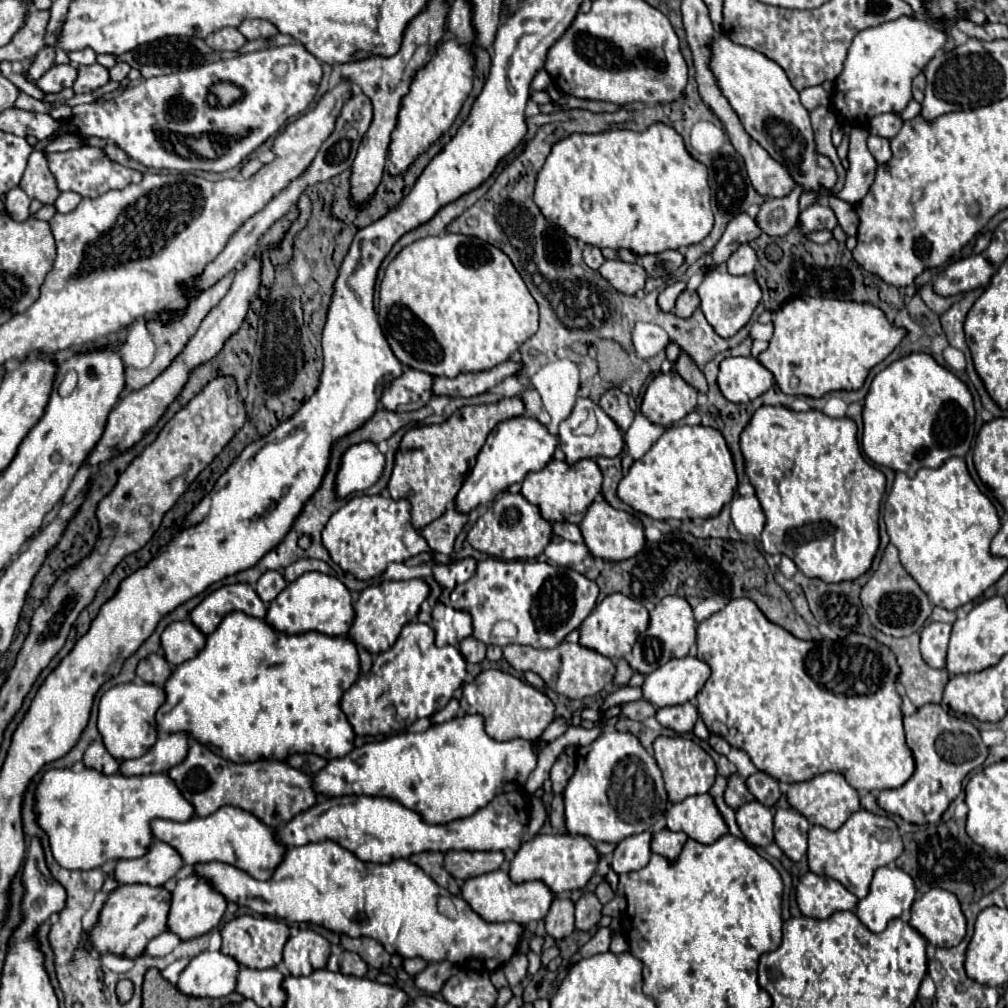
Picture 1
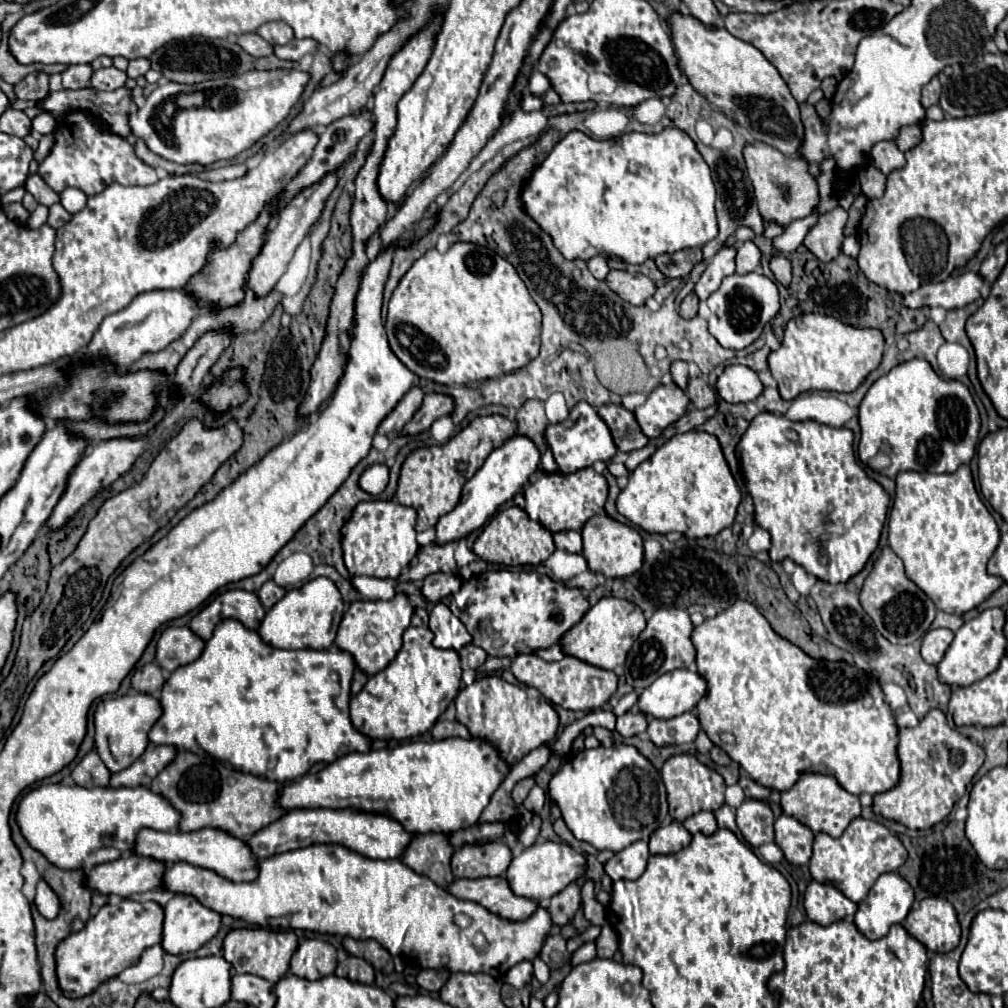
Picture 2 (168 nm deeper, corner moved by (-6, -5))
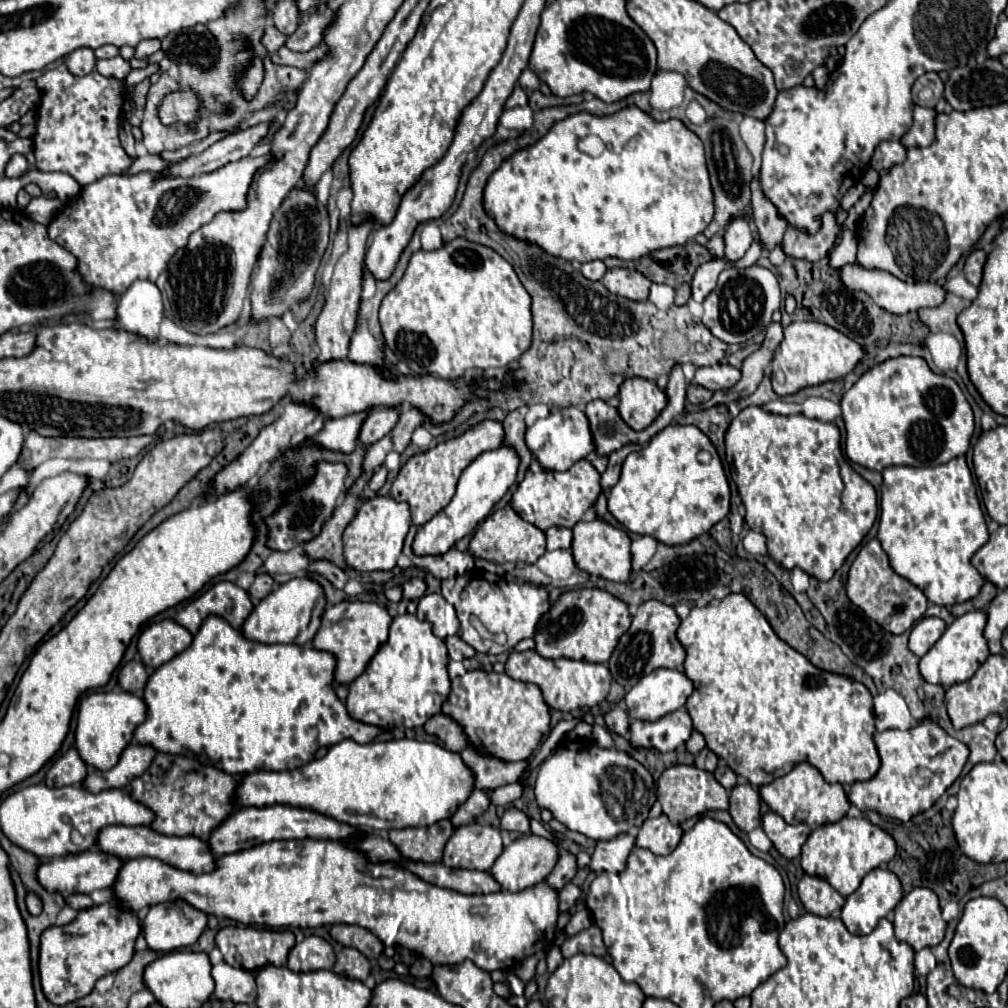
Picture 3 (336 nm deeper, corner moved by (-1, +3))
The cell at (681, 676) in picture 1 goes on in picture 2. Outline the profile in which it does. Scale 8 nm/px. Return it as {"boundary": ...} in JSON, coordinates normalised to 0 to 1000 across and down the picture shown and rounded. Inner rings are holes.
{"boundary":[[[668,665],[654,671],[634,690],[634,704],[648,712],[670,712],[684,706],[697,692],[701,677],[686,665]]]}

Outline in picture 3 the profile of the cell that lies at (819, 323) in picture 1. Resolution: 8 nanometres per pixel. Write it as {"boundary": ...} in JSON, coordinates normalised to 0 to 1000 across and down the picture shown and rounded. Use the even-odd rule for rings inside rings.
{"boundary":[[[810,317],[786,319],[778,325],[778,337],[774,339],[766,355],[766,363],[780,371],[778,381],[772,381],[766,375],[768,389],[772,393],[782,393],[800,383],[810,383],[815,379],[837,375],[847,367],[847,363],[855,355],[857,355],[855,343],[851,343],[851,339],[847,339],[845,335],[837,333],[833,327],[827,327],[825,323],[819,323],[817,319],[810,319]]]}

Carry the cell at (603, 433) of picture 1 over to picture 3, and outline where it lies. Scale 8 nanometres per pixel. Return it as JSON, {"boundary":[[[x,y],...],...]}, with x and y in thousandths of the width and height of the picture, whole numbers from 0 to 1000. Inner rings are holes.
{"boundary":[[[571,403],[556,405],[556,407],[548,409],[546,413],[532,417],[522,427],[522,440],[528,446],[528,450],[532,452],[532,456],[542,466],[563,466],[569,458],[581,454],[583,450],[587,450],[591,446],[589,433],[585,427],[585,419],[583,419],[581,411]]]}

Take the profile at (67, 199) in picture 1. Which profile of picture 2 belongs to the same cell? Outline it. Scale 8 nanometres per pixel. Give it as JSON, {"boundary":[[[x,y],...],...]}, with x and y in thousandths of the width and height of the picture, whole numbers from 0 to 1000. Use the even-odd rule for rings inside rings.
{"boundary":[[[66,187],[61,190],[61,202],[68,212],[76,212],[86,202],[86,194],[78,187]]]}

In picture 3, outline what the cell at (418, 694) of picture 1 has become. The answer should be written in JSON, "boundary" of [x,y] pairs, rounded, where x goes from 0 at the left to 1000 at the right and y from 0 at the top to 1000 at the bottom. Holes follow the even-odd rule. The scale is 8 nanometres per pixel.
{"boundary":[[[411,609],[393,611],[387,621],[385,637],[377,641],[363,667],[347,677],[345,685],[343,702],[351,714],[385,724],[393,720],[421,720],[425,712],[437,708],[446,688],[442,639],[429,629],[425,617],[415,615]]]}

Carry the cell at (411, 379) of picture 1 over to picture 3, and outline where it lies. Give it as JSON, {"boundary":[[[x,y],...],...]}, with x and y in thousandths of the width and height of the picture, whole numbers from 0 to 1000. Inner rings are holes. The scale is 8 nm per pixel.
{"boundary":[[[375,403],[375,405],[367,407],[359,421],[359,427],[357,427],[357,438],[371,440],[381,431],[385,431],[393,419],[395,419],[393,403]]]}

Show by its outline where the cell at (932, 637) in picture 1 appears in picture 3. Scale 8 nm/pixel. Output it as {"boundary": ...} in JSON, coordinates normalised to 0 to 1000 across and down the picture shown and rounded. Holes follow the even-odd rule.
{"boundary":[[[915,613],[903,627],[903,645],[909,651],[917,651],[937,629],[938,617],[933,613]]]}

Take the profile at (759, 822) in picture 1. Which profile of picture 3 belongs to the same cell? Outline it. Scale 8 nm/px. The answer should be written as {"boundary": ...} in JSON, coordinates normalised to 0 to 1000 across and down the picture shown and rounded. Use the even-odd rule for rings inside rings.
{"boundary":[[[732,778],[724,786],[724,810],[728,817],[738,823],[746,825],[748,821],[756,819],[756,810],[754,810],[754,788],[748,786],[744,778]]]}

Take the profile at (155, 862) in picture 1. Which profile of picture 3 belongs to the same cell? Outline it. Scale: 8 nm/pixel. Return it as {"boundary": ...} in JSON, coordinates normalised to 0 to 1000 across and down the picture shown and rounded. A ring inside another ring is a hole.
{"boundary":[[[93,841],[93,843],[85,843],[81,847],[75,847],[75,849],[65,849],[63,853],[62,851],[52,851],[50,855],[44,855],[38,861],[38,873],[50,885],[89,887],[97,881],[111,879],[117,873],[117,867],[119,867],[121,859],[123,859],[123,853],[119,853],[117,849],[105,847],[105,845]]]}

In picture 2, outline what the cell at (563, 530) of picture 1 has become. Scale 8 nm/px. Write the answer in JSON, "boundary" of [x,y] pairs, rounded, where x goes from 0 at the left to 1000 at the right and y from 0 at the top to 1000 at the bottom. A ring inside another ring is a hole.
{"boundary":[[[563,526],[563,528],[553,528],[551,532],[549,532],[549,536],[551,536],[551,542],[555,544],[555,546],[563,546],[563,548],[570,548],[570,550],[574,550],[576,548],[576,530],[574,528],[570,528],[570,526]]]}

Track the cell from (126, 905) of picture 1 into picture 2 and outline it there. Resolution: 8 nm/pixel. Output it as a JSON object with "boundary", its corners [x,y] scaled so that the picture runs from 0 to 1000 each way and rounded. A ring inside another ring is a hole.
{"boundary":[[[120,893],[116,899],[104,897],[82,919],[82,923],[68,927],[55,940],[57,974],[66,990],[82,990],[96,982],[108,970],[118,968],[124,960],[138,954],[140,944],[158,937],[162,925],[162,901],[154,895]]]}

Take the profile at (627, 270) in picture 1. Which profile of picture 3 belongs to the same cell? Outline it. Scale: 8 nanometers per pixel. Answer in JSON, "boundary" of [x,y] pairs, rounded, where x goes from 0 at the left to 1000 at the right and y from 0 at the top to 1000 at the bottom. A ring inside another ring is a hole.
{"boundary":[[[605,266],[601,268],[597,282],[619,296],[625,298],[641,298],[643,296],[643,288],[647,284],[647,280],[633,272],[633,268],[623,268],[623,266]]]}

